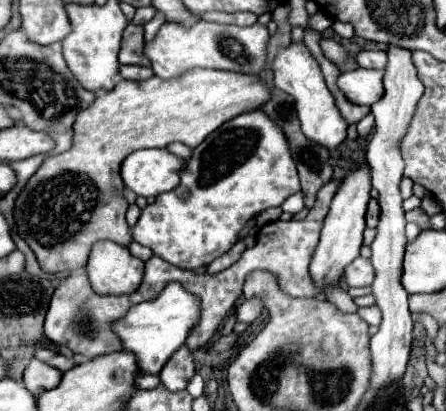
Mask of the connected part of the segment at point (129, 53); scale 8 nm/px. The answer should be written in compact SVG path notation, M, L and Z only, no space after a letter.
M129 23L125 33L123 33L123 47L119 53L119 63L121 65L143 65L149 67L149 59L143 53L145 41L143 41L143 27Z

